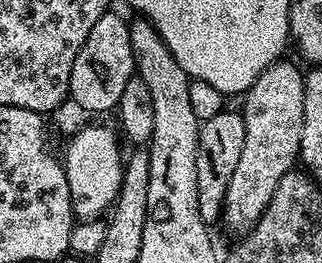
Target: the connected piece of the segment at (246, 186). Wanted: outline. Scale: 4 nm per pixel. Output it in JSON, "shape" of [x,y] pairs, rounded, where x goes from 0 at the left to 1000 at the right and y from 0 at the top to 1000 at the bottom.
{"shape":[[[898,228],[854,236],[755,361],[758,468],[764,471],[764,532],[752,563],[752,593],[739,605],[739,639],[727,639],[727,669],[714,669],[714,715],[702,722],[689,859],[699,859],[730,897],[755,897],[792,859],[814,806],[839,776],[863,700],[876,700],[876,669],[910,658],[932,593],[938,548],[938,471],[944,468],[944,285],[941,262],[929,266]]]}

